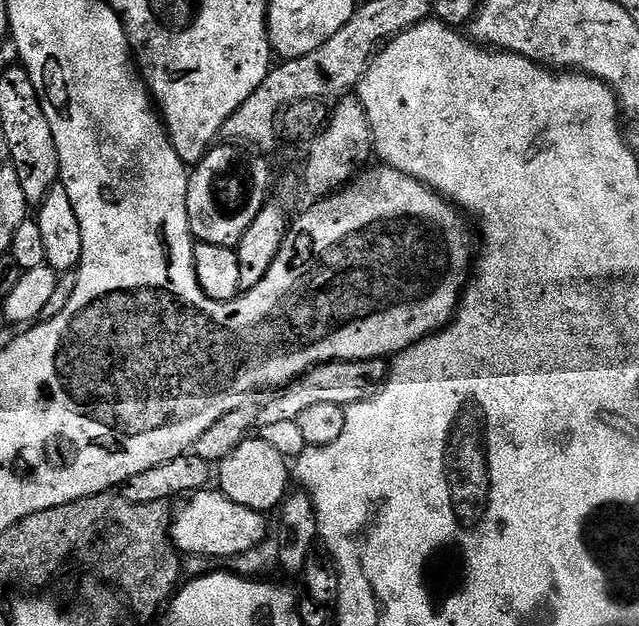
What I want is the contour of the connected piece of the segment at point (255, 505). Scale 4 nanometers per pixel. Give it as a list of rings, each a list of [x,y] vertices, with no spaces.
[[[245,438],[241,444],[236,445],[226,459],[219,461],[220,484],[219,491],[225,492],[231,500],[242,506],[252,508],[255,512],[271,513],[272,508],[284,503],[284,497],[290,491],[288,476],[290,480],[290,464],[286,461],[285,453],[279,452],[266,438],[252,440]]]

